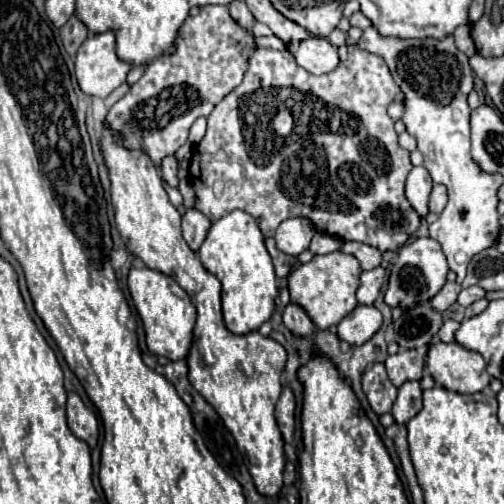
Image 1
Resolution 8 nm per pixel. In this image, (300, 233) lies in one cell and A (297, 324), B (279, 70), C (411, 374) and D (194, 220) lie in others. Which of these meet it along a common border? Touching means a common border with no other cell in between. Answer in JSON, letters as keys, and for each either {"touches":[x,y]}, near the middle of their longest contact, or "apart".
{"A":"apart","B":{"touches":[295,216]},"C":"apart","D":"apart"}

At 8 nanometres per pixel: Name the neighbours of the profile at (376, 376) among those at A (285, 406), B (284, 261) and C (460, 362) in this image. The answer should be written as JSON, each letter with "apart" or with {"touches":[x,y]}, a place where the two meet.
{"A":"apart","B":"apart","C":"apart"}

